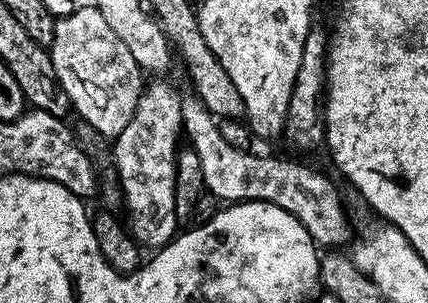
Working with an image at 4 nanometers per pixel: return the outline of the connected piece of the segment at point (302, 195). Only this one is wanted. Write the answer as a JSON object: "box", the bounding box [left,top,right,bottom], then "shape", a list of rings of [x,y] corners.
{"box":[181,99,353,249],"shape":[[[197,99],[183,100],[181,119],[183,132],[185,136],[188,135],[191,148],[200,158],[204,186],[216,194],[220,201],[271,202],[300,220],[315,244],[332,249],[351,242],[353,235],[340,193],[326,176],[302,163],[258,156],[254,151],[232,147],[220,135],[214,116]]]}

